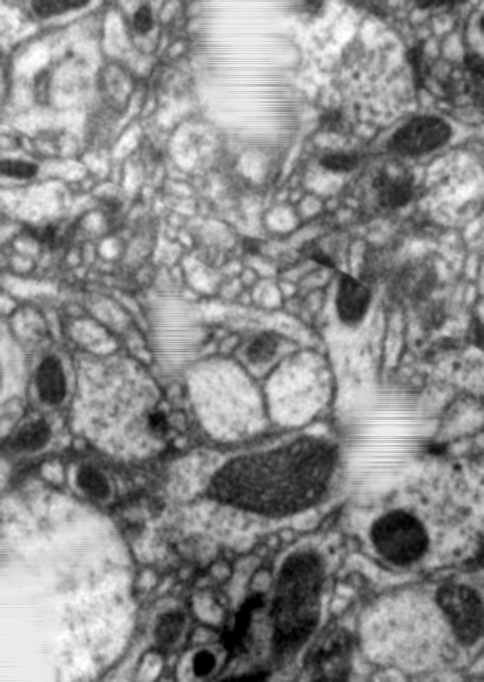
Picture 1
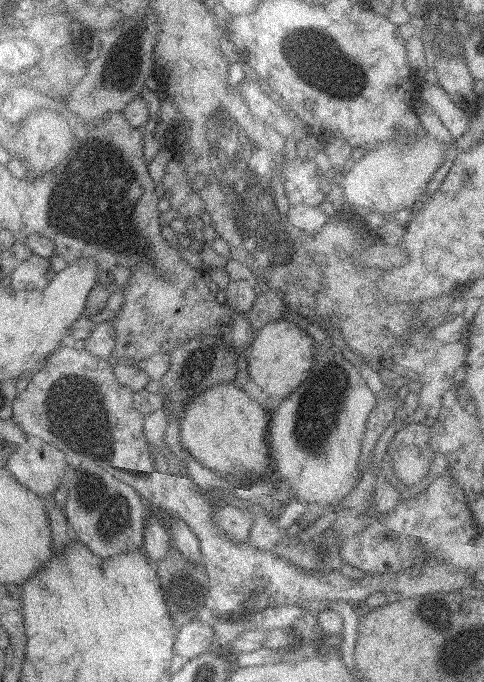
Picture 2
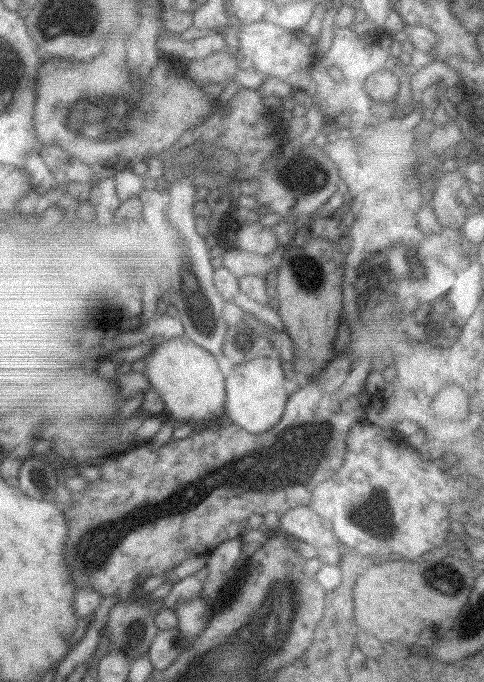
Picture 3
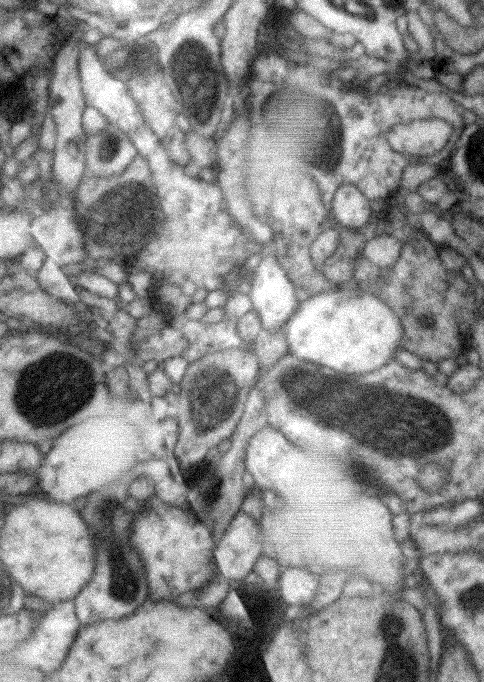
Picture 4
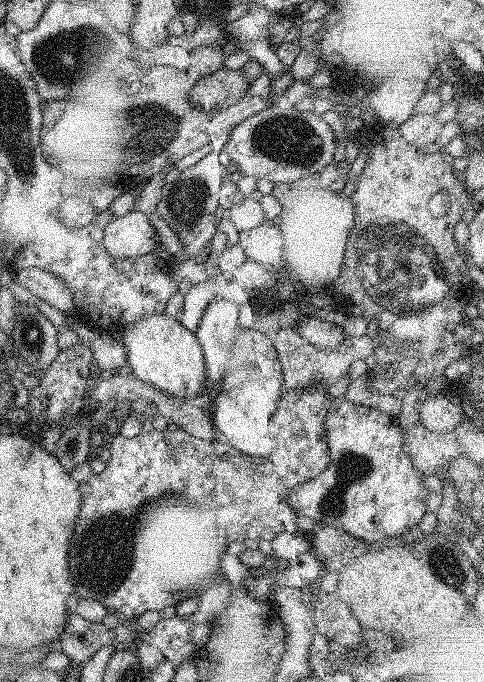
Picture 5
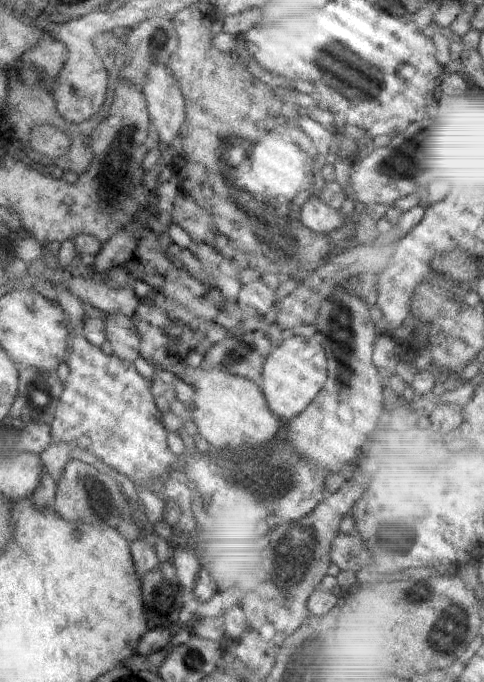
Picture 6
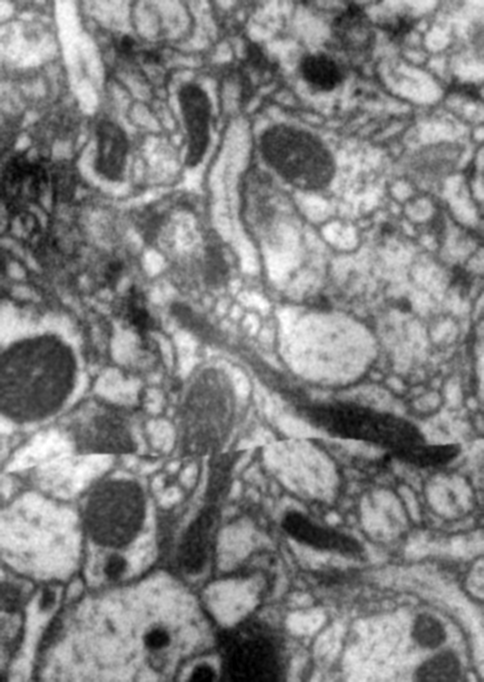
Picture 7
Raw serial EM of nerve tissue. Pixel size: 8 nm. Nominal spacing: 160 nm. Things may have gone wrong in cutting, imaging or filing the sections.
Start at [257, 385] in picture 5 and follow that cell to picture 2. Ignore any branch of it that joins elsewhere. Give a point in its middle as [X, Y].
[282, 355]

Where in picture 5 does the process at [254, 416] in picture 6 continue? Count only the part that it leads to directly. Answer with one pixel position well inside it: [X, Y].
[160, 351]

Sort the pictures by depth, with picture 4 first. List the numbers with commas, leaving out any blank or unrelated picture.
4, 7, 2, 6, 1, 3, 5

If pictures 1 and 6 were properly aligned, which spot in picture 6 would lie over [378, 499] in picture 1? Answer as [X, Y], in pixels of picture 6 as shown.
[362, 492]

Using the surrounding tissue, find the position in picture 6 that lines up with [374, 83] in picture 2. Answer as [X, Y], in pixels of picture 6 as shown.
[399, 82]

